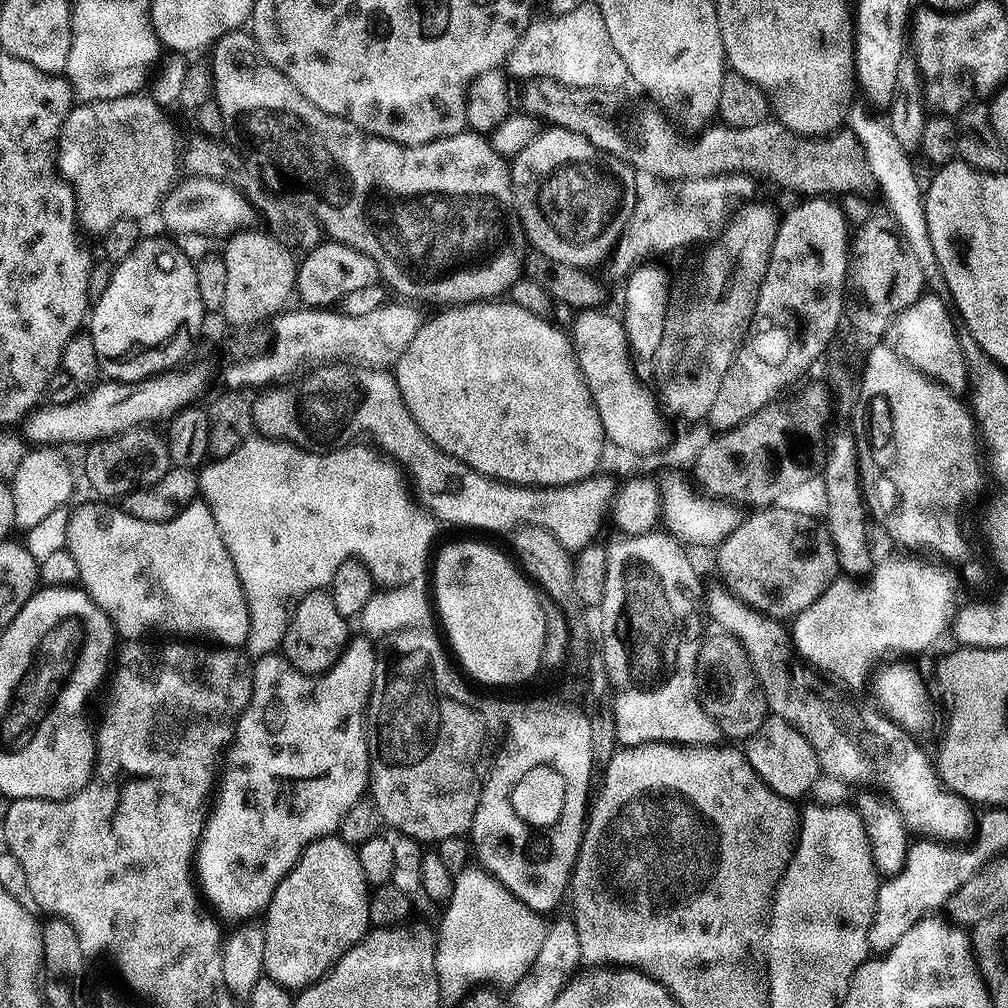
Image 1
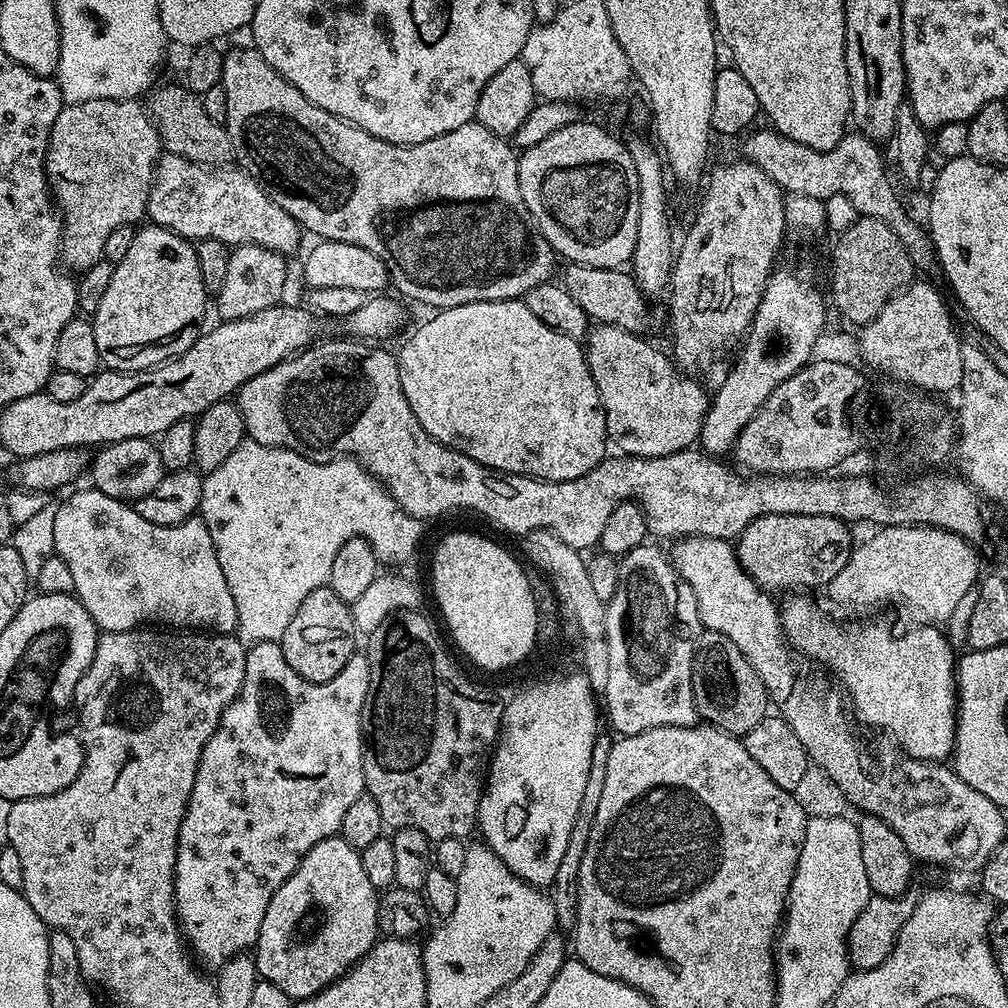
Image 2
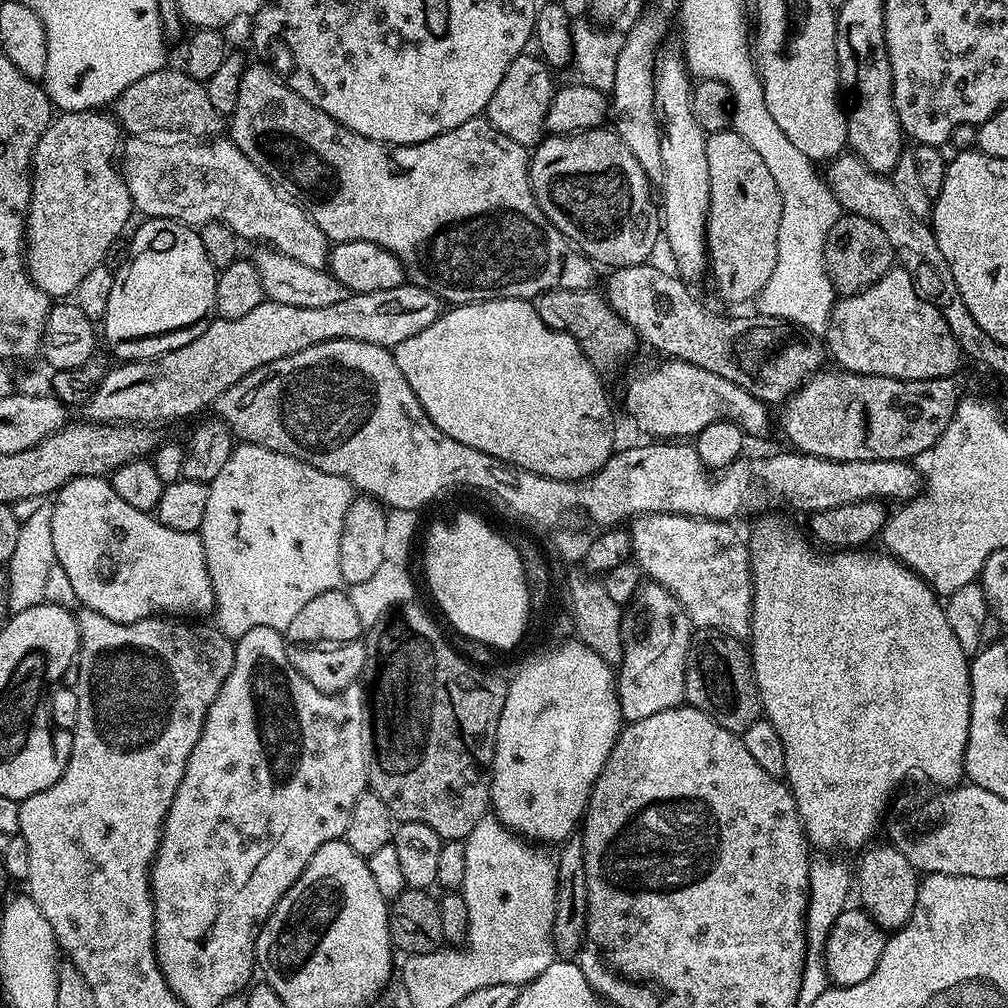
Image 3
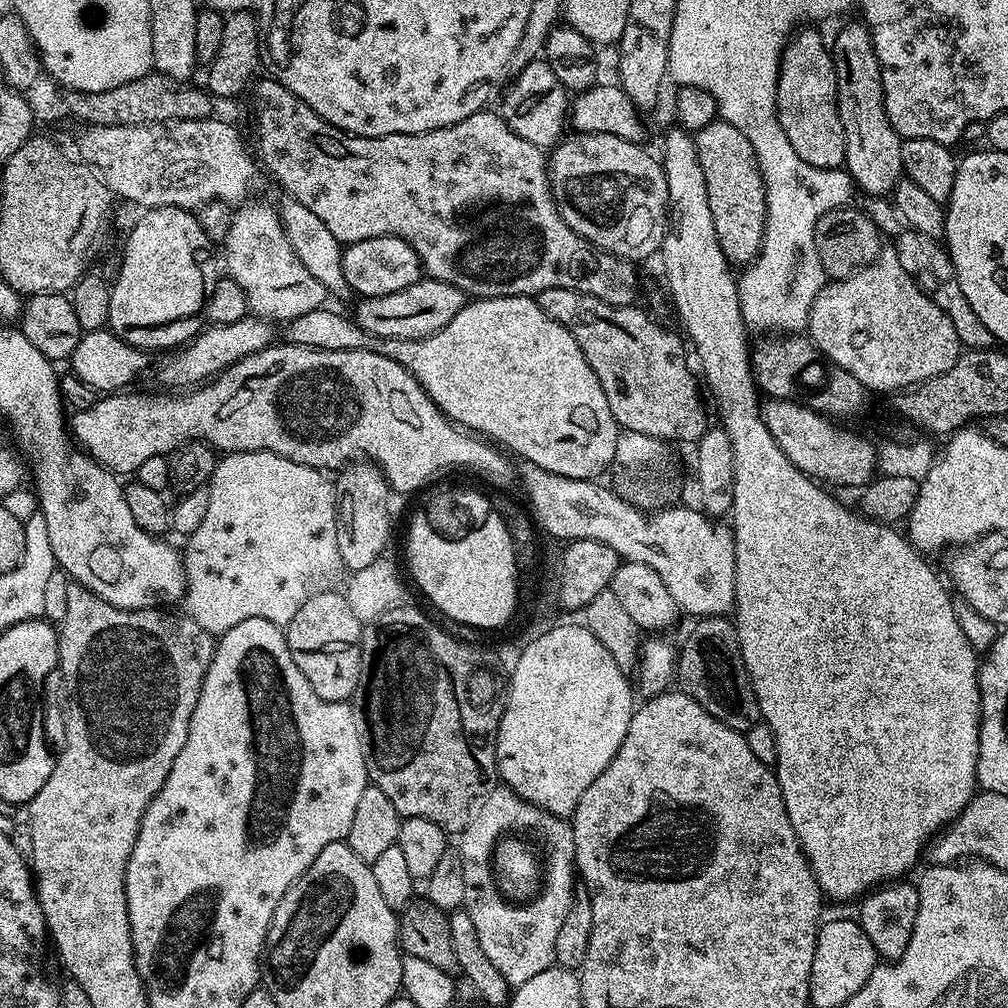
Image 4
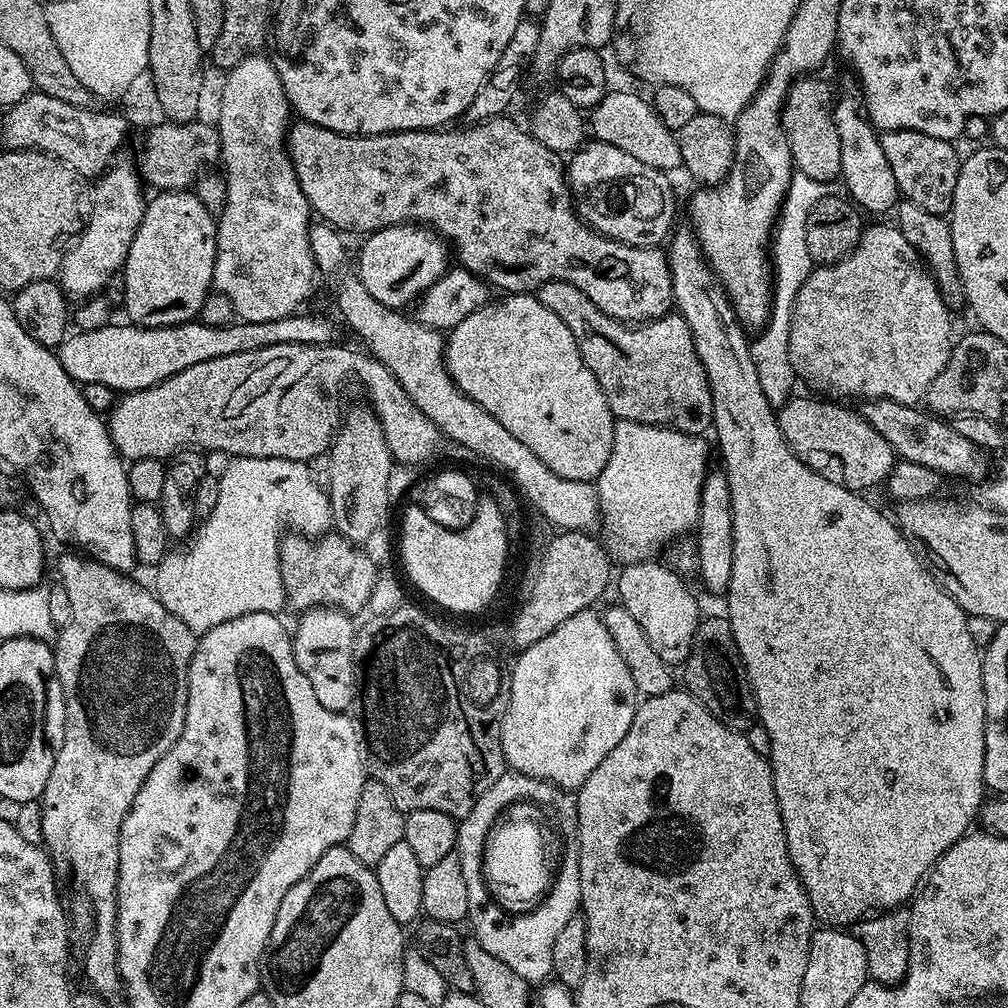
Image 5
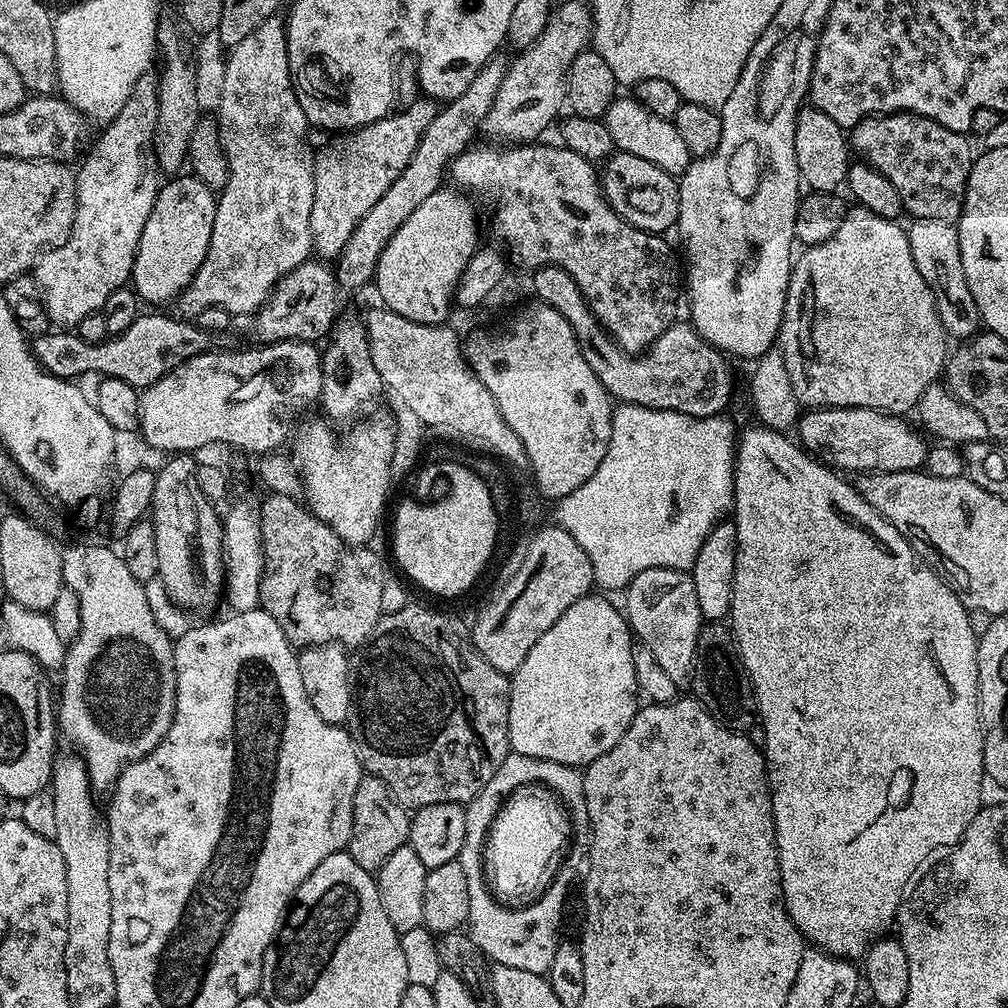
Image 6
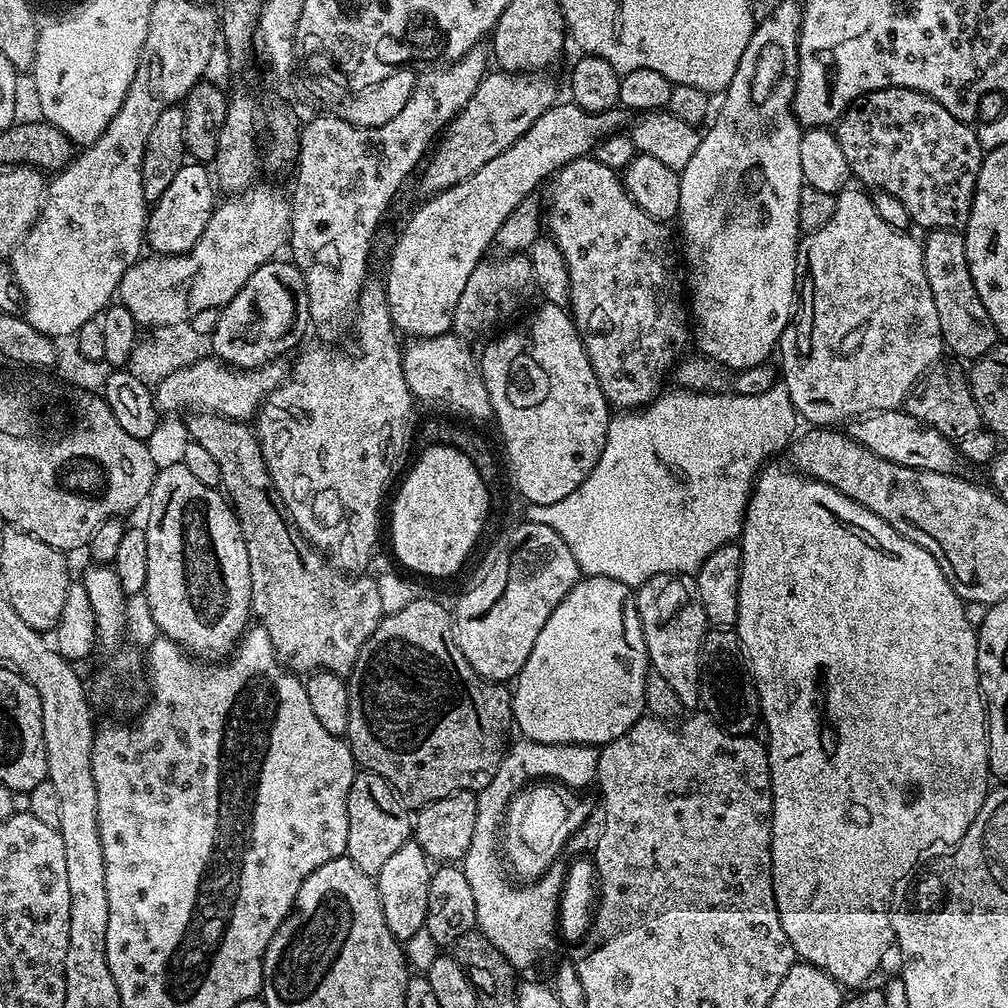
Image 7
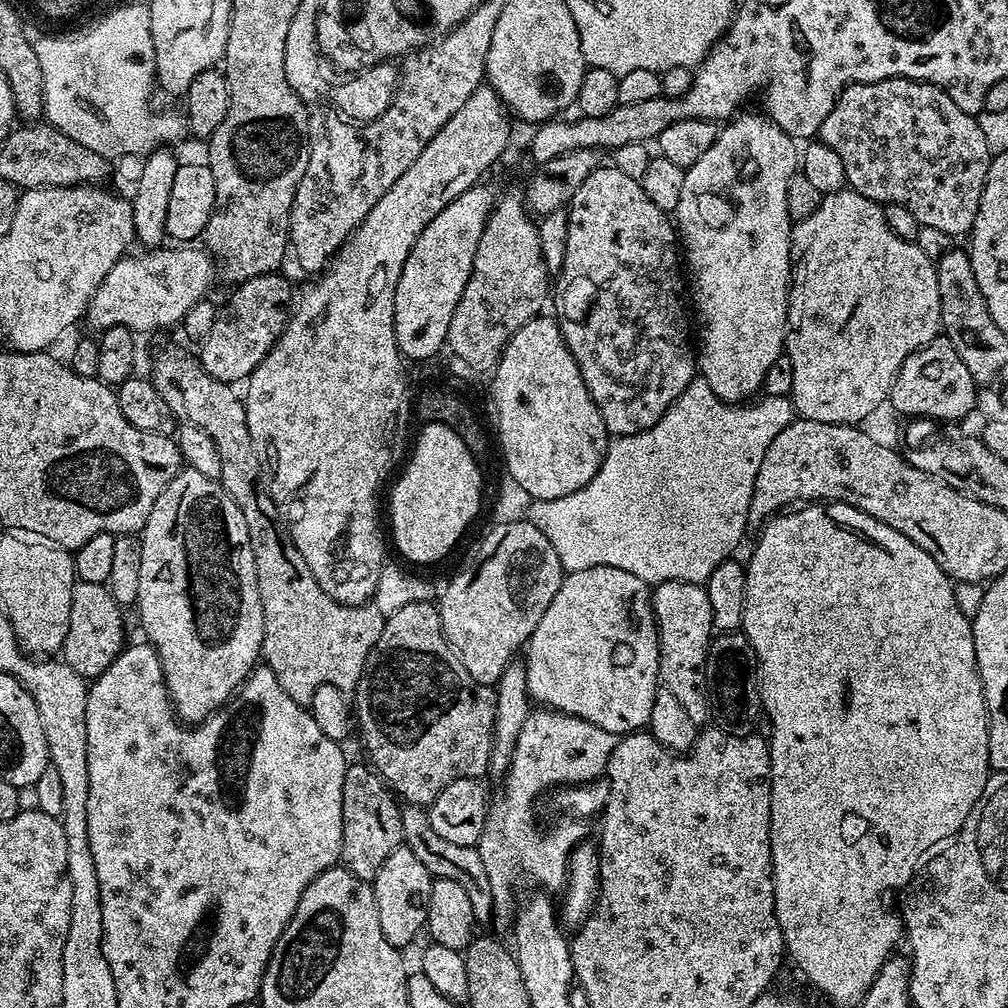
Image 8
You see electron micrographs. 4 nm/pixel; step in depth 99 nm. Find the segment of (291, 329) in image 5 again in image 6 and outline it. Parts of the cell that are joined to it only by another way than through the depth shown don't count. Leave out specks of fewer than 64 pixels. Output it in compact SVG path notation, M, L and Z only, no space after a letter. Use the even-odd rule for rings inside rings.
M141 313L124 332L108 336L98 343L84 341L70 330L50 330L39 333L32 342L33 356L55 377L74 380L82 373L122 378L137 388L145 388L184 360L207 351L209 333L184 318L164 314Z

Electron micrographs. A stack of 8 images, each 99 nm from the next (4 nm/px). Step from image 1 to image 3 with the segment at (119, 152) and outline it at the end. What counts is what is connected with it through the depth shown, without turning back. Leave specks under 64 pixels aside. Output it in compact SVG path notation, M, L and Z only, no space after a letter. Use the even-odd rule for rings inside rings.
M93 110L90 112L60 112L59 115L53 119L52 123L49 124L47 130L42 134L42 138L38 138L38 146L34 150L34 154L32 155L32 167L31 171L34 173L32 178L32 201L28 204L28 222L26 225L26 263L28 265L28 276L32 281L38 286L38 290L42 290L44 293L49 296L49 298L68 298L73 295L76 291L76 287L79 282L82 281L82 278L85 277L90 270L103 265L104 255L106 254L106 250L110 250L110 246L115 240L121 239L125 235L124 227L128 224L128 219L131 216L134 216L134 209L132 206L132 199L130 198L130 190L126 186L126 182L124 181L124 177L122 175L121 169L118 167L118 149L122 144L122 129L119 124L117 124L116 120L113 119L111 115L107 111L104 110Z

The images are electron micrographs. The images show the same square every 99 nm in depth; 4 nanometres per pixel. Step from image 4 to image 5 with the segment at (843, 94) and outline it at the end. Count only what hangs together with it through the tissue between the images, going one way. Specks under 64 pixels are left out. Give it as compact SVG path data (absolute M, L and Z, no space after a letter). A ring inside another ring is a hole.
M853 92L846 93L841 100L839 97L832 110L834 122L838 126L838 142L842 142L839 179L844 180L843 191L847 199L851 200L861 213L891 213L901 199L898 182L894 182L894 170L890 170L890 162L886 160L886 153L880 145L881 133L868 120L868 111L864 109L863 99Z

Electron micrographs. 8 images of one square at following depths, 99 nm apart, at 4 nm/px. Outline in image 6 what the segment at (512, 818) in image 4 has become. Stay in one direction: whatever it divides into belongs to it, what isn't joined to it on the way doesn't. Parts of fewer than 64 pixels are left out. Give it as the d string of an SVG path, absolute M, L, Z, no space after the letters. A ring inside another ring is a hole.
M509 751L502 766L498 766L497 772L494 773L494 778L490 778L490 782L482 786L478 795L468 801L464 813L466 842L462 842L458 859L466 874L466 891L470 893L468 919L473 942L492 964L514 966L517 970L530 970L530 974L539 976L547 974L560 936L558 935L560 919L564 916L564 903L568 900L568 891L571 890L575 880L577 883L578 873L587 861L588 848L592 844L592 827L586 810L583 771L574 766L566 766L562 762L550 762L546 758L530 758L526 754ZM527 784L545 784L560 797L560 801L568 809L574 835L561 866L552 880L552 885L542 895L537 896L536 901L530 906L505 908L488 891L488 884L484 881L484 844L488 840L488 831L496 820L496 813L500 811L501 804L507 800L510 793Z

